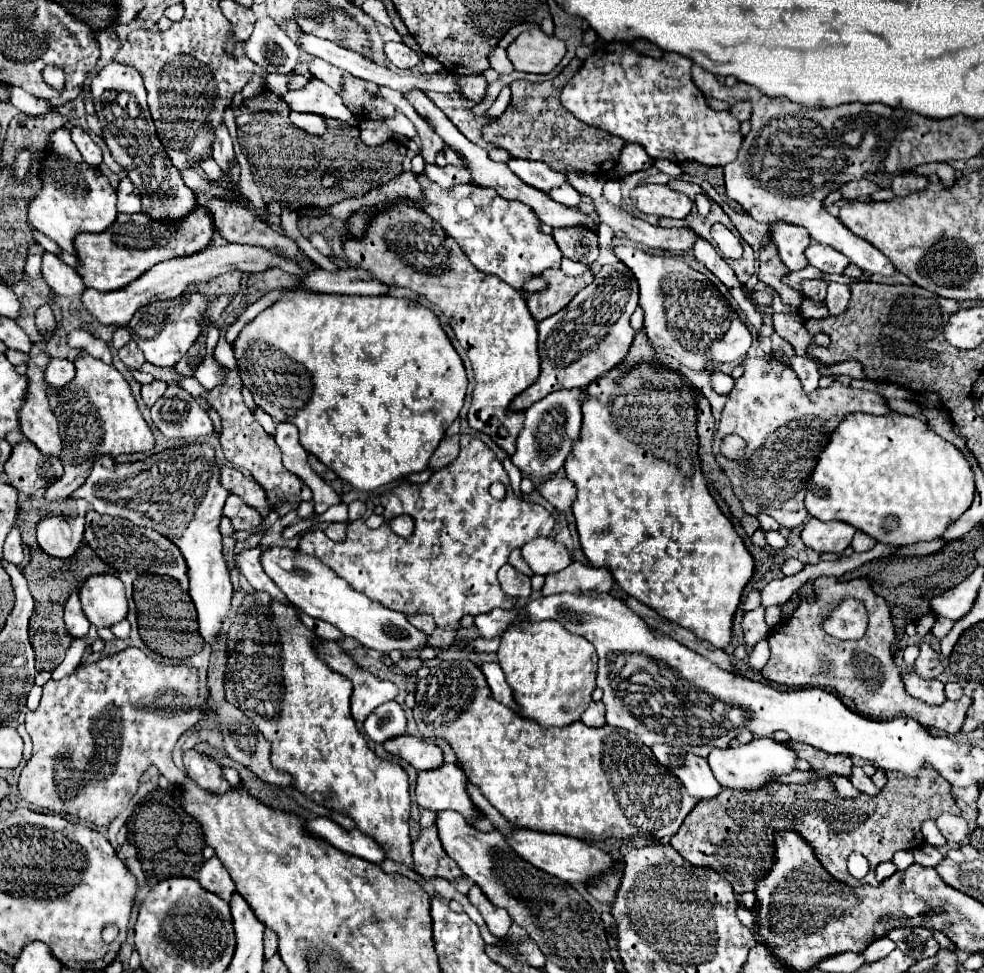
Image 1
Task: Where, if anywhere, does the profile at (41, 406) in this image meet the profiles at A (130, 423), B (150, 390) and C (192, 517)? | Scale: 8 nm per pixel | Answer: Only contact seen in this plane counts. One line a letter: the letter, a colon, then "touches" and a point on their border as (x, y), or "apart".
A: touches (59, 433)
B: apart
C: apart

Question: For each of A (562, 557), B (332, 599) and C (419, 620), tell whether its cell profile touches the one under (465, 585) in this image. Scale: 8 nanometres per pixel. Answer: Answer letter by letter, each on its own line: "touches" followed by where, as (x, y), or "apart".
A: touches (535, 538)
B: touches (349, 584)
C: touches (426, 614)

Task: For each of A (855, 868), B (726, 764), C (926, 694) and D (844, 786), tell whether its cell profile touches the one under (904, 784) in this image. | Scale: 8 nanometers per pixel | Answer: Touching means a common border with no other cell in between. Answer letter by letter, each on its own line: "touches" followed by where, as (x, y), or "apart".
A: touches (866, 860)
B: touches (749, 792)
C: apart
D: touches (836, 789)

